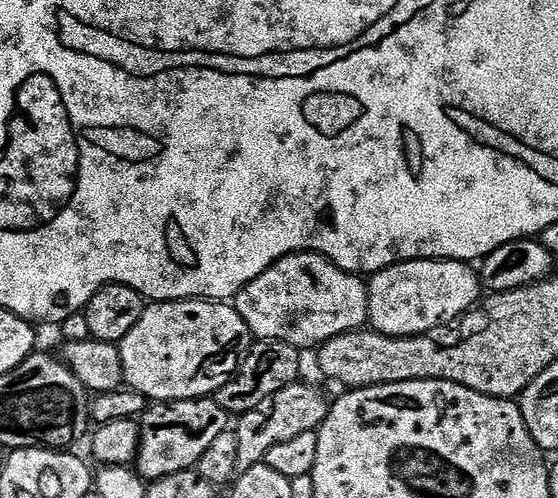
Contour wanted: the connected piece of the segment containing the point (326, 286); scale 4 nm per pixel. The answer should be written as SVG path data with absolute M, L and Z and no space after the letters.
M309 250L292 252L289 256L279 258L271 268L264 270L264 274L245 284L238 291L238 295L233 297L232 303L255 337L264 340L287 340L299 350L306 350L309 344L321 346L333 336L361 329L370 314L367 281L361 275L348 272L339 264L334 264L322 253Z

